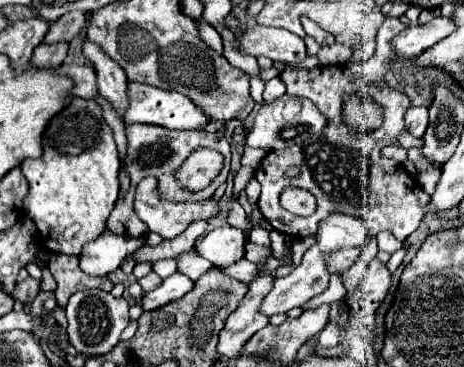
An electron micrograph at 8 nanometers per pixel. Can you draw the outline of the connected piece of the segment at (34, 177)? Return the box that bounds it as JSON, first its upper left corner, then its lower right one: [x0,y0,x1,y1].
[20,97,120,255]

